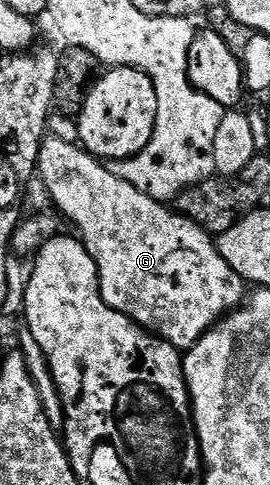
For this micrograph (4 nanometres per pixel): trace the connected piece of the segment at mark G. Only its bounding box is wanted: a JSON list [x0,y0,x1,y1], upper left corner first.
[38,137,246,349]

